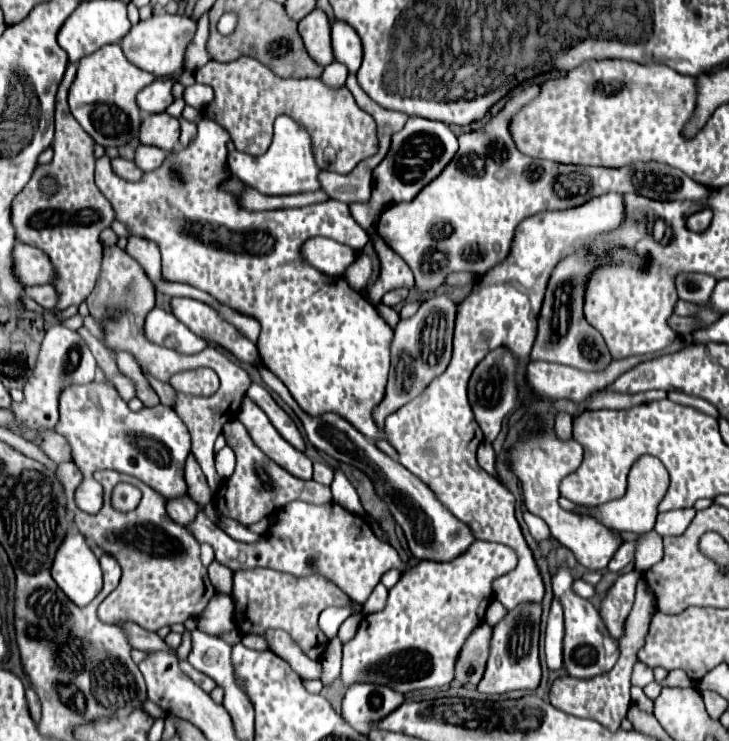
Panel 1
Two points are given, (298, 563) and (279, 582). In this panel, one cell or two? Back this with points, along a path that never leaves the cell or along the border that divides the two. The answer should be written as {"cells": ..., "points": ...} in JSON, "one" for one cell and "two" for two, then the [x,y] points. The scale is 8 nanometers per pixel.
{"cells":"two","points":[[234,572],[249,568],[270,568],[276,571],[283,571],[284,573],[291,573],[296,577],[324,576],[327,580],[338,585],[344,593]]}

